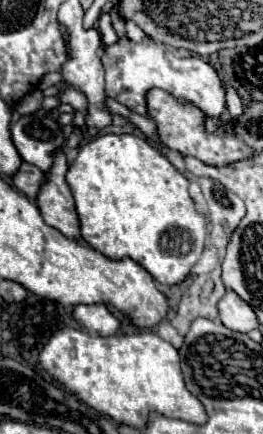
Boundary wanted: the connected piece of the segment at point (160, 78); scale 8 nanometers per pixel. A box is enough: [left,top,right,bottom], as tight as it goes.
[103,38,227,132]

